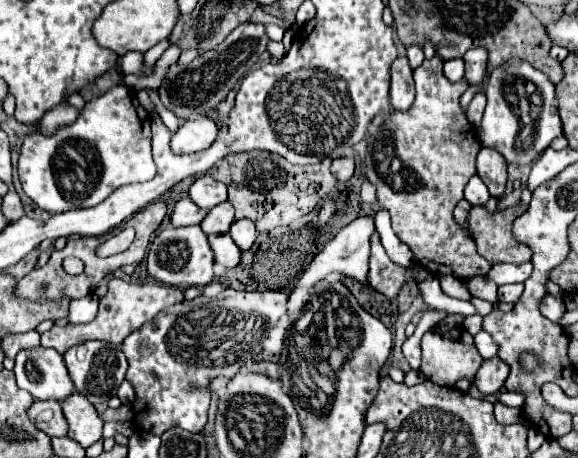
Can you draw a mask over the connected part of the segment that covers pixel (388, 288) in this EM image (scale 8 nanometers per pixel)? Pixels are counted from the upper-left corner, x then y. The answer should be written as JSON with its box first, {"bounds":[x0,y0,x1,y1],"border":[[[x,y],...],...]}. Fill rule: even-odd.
{"bounds":[369,233,407,299],"border":[[[375,233],[371,237],[371,259],[369,259],[369,283],[381,291],[383,295],[387,295],[389,299],[395,299],[403,287],[407,279],[407,269],[395,265],[383,245],[381,245],[381,237],[379,233]]]}

